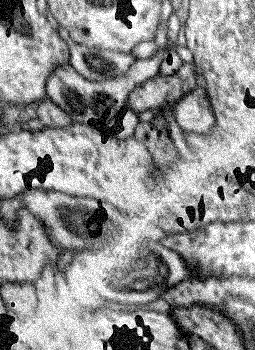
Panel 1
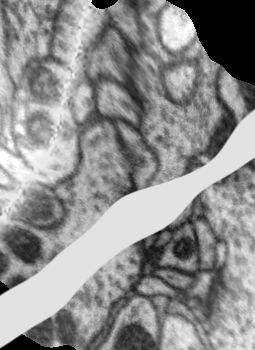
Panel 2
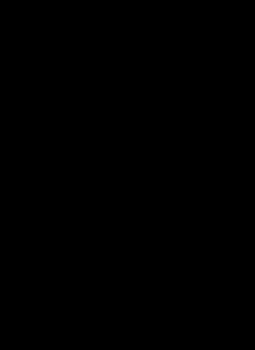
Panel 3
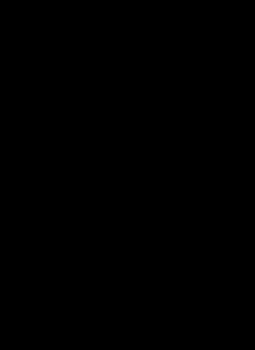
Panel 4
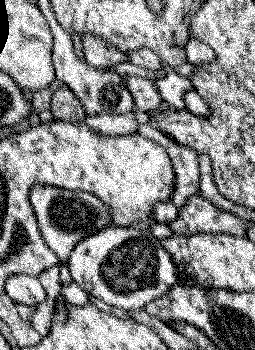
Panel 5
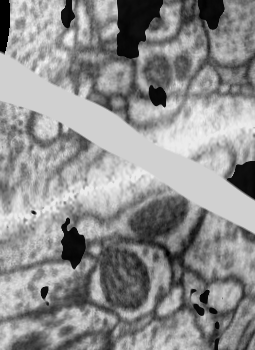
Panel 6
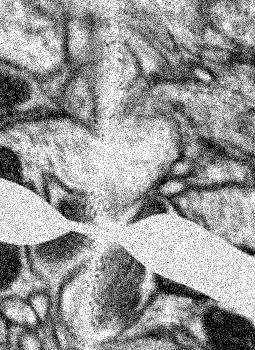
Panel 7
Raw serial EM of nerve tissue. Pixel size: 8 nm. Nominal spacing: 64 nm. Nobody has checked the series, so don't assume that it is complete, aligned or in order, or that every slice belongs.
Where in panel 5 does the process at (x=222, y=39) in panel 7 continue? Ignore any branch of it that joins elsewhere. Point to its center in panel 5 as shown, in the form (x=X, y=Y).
(x=196, y=52)

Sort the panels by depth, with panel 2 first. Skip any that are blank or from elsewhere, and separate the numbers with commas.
2, 7, 5, 6, 1

